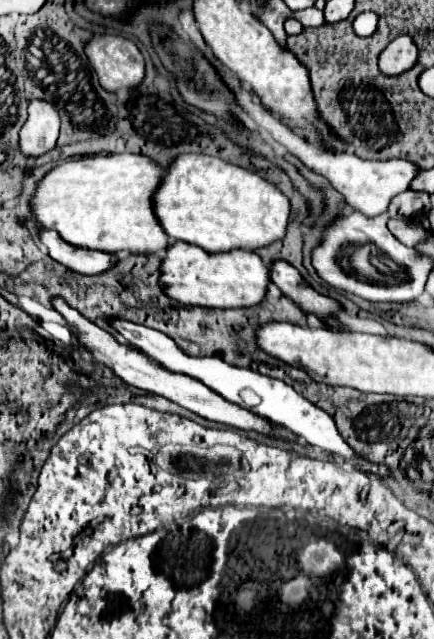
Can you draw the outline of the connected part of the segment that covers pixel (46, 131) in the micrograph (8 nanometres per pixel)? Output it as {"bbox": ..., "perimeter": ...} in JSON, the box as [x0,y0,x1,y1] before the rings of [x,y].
{"bbox":[21,100,59,156],"perimeter":[[[47,100],[29,102],[29,118],[21,128],[21,152],[27,156],[41,156],[55,148],[59,136],[57,108]]]}

